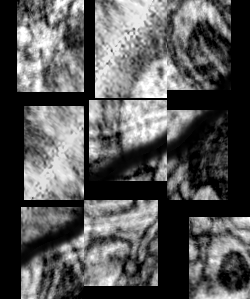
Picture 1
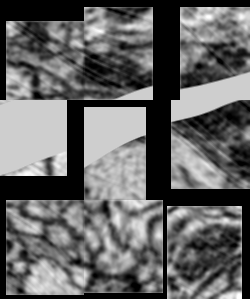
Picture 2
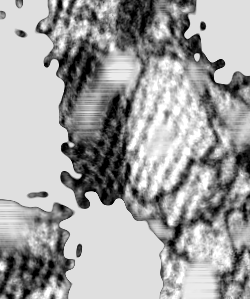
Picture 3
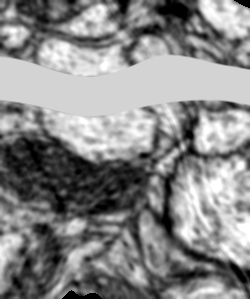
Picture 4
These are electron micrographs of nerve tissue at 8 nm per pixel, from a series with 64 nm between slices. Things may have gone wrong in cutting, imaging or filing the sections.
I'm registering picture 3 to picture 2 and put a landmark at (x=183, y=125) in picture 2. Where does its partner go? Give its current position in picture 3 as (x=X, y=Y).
(x=115, y=118)

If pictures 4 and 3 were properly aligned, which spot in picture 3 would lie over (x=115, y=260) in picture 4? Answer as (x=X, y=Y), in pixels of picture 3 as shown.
(x=28, y=239)

